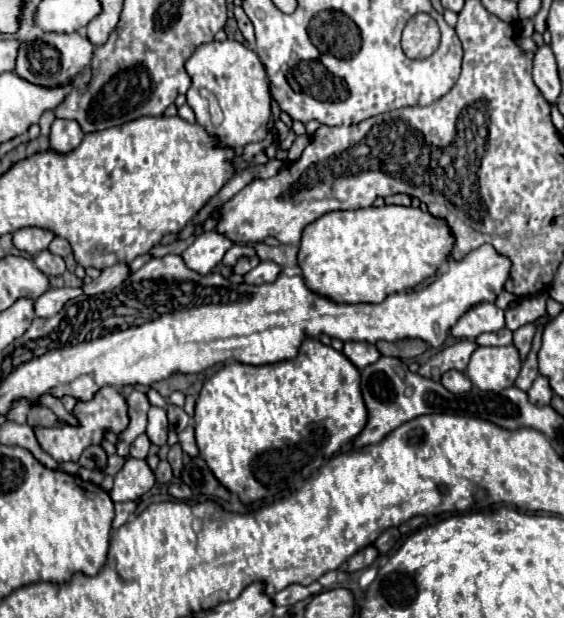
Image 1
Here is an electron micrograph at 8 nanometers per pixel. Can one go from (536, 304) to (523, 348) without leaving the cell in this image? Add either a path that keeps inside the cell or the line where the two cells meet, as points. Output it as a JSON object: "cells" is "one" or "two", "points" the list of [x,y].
{"cells":"two","points":[[513,331],[524,327],[526,324],[531,324],[534,320],[540,319],[540,316],[547,314]]}

